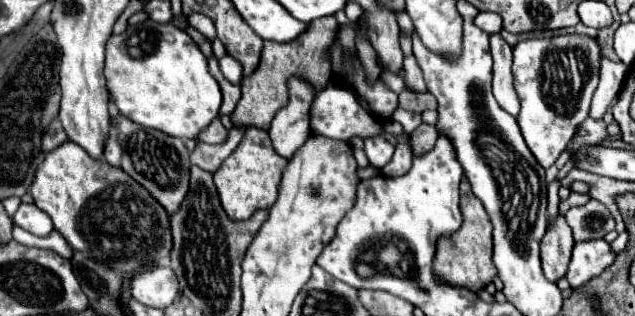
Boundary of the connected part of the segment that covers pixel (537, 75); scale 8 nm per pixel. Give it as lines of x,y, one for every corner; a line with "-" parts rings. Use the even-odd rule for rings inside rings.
587,35
553,39
525,39
513,49
513,77
521,99
517,123
521,135
541,167
551,167
563,153
577,127
587,119
591,97
599,85
601,47
-
563,73
563,77
561,77

